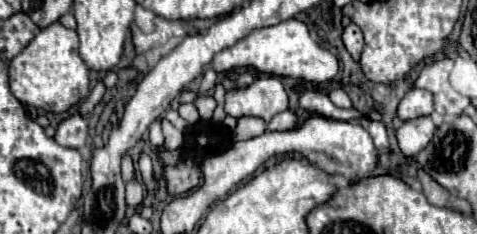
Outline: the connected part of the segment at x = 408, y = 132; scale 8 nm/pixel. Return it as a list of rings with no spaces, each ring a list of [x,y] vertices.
[[[421,116],[415,120],[403,122],[403,126],[397,128],[397,140],[399,140],[401,152],[405,156],[419,154],[431,142],[435,132],[437,132],[437,126],[431,120],[431,116]]]

